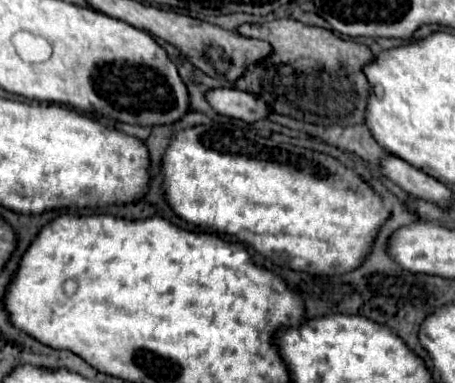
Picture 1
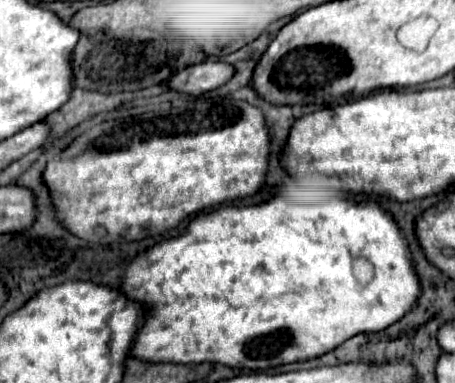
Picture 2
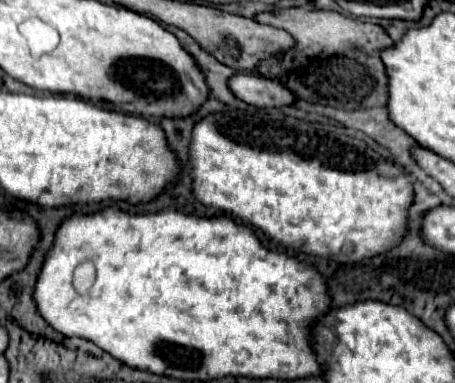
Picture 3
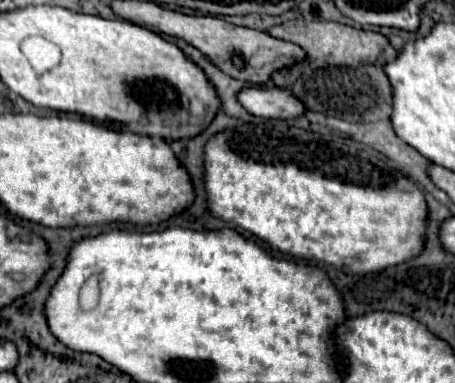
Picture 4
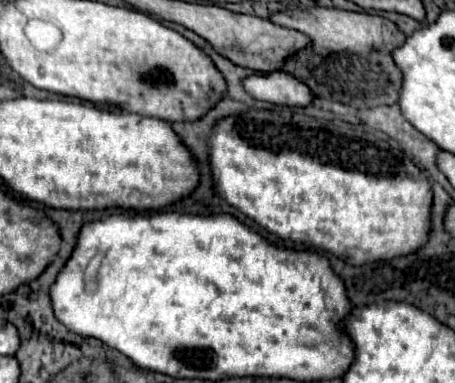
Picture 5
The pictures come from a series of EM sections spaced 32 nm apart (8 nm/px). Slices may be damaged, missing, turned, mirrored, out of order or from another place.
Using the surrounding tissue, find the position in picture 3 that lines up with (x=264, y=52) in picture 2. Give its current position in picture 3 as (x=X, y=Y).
(x=191, y=62)

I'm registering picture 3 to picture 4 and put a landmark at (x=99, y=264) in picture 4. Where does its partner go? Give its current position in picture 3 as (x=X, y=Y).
(x=94, y=246)

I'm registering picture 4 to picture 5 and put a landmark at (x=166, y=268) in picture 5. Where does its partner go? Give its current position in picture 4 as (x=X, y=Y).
(x=166, y=284)

